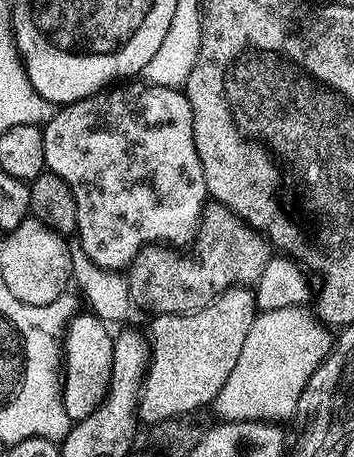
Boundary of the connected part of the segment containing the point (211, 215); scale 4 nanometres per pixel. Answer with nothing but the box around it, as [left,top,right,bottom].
[126,202,274,316]

